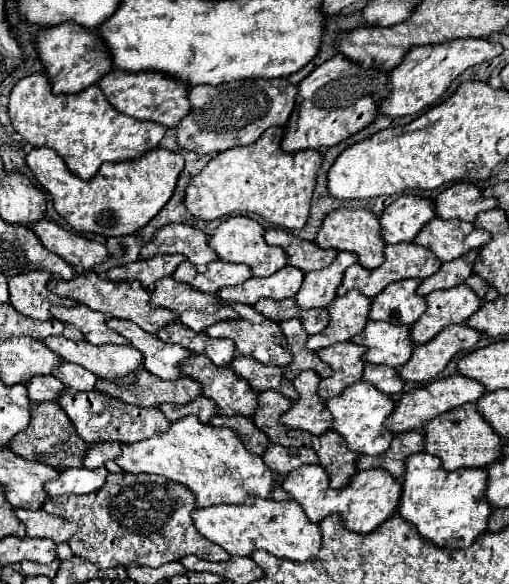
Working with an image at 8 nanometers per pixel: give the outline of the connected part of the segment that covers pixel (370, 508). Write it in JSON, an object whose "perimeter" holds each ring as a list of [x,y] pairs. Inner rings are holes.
{"perimeter":[[[305,465],[289,475],[285,475],[281,487],[289,493],[291,499],[295,499],[305,515],[319,523],[331,513],[341,515],[341,521],[345,529],[353,533],[371,533],[375,531],[385,519],[393,517],[397,513],[397,503],[401,497],[401,483],[397,483],[387,471],[357,471],[349,483],[341,489],[329,489],[329,475],[325,475],[325,469],[321,465]]]}

